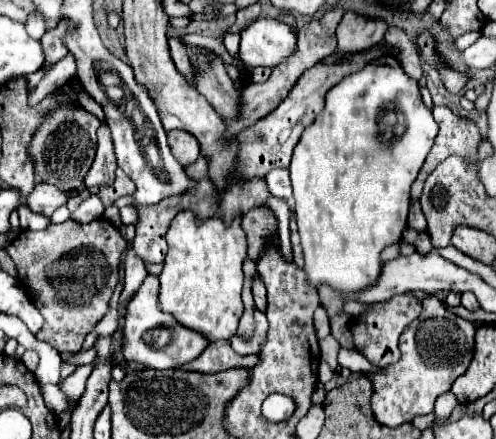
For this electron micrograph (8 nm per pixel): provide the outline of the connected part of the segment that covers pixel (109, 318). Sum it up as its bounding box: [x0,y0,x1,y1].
[81,248,127,350]

